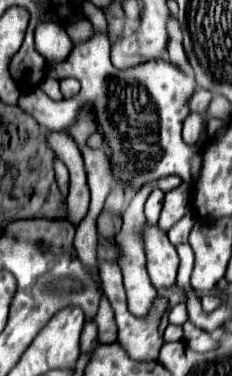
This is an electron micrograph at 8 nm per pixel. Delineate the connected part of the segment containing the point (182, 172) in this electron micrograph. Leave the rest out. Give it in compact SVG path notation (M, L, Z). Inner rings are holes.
M94 31L94 37L74 45L72 53L64 60L65 63L50 63L52 73L60 73L60 79L64 79L65 75L74 77L80 81L82 89L76 97L72 99L64 99L64 101L52 101L46 93L30 93L24 95L22 99L18 99L18 107L26 113L30 113L44 129L48 131L62 131L66 129L70 123L74 123L78 109L84 103L92 103L94 105L94 113L98 123L104 129L104 135L108 139L108 147L112 149L112 163L122 167L120 169L120 179L122 181L130 181L128 191L138 191L144 183L154 183L160 177L166 175L178 175L178 177L186 177L188 175L188 183L194 183L200 175L200 167L202 167L202 155L198 147L190 147L182 141L182 123L184 119L190 115L190 107L188 101L196 91L196 81L192 75L186 75L184 71L180 71L178 67L174 67L170 61L160 59L160 61L150 61L126 71L116 69L110 63L110 41L106 35Z

